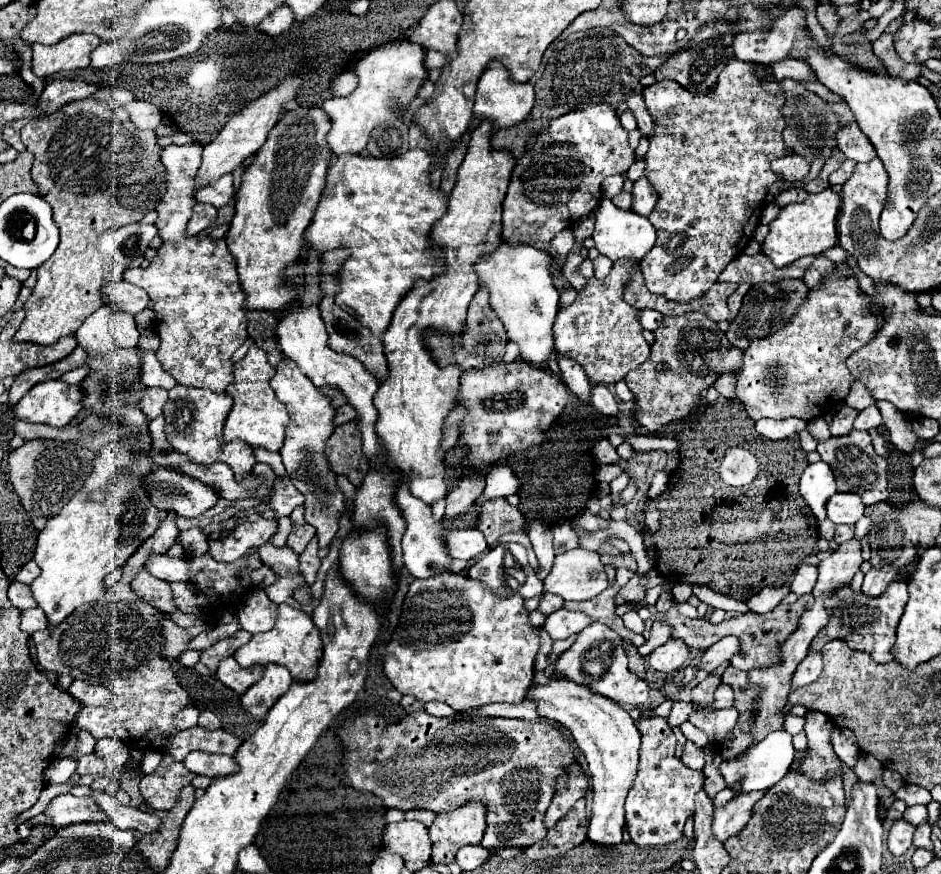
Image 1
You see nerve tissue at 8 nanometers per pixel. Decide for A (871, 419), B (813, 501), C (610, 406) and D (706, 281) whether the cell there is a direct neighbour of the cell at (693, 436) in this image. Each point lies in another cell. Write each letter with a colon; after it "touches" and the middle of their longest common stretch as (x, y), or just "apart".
A: apart
B: touches (802, 495)
C: apart
D: apart

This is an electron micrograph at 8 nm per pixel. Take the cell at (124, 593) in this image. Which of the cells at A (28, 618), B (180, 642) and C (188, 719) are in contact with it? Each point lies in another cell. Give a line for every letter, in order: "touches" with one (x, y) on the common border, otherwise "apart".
A: touches (40, 630)
B: touches (161, 640)
C: touches (174, 719)

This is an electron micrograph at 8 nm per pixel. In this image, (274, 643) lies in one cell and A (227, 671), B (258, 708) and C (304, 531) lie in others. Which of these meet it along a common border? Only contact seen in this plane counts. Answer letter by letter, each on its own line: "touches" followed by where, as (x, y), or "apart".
A: touches (243, 666)
B: touches (282, 666)
C: apart

